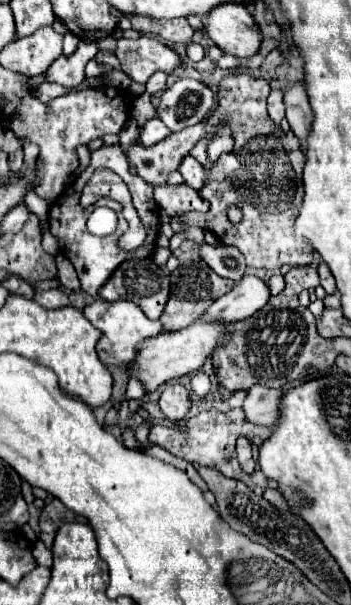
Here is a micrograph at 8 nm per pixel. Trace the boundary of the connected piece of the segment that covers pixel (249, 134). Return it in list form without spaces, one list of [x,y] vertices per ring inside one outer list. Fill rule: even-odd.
[[[227,74],[219,84],[217,96],[217,108],[211,112],[209,120],[227,118],[235,146],[231,152],[221,154],[217,162],[211,162],[207,154],[209,136],[199,140],[199,144],[191,150],[191,156],[207,172],[207,184],[199,190],[199,196],[207,198],[211,208],[207,212],[185,212],[181,214],[181,222],[209,230],[223,244],[235,246],[245,256],[249,268],[275,270],[281,266],[309,266],[313,262],[313,248],[305,238],[297,236],[293,228],[303,200],[301,172],[305,154],[299,146],[289,150],[285,144],[299,142],[299,138],[291,132],[283,132],[267,116],[267,80],[253,78],[249,74]],[[231,204],[243,212],[243,220],[237,224],[227,218],[227,208]]]

